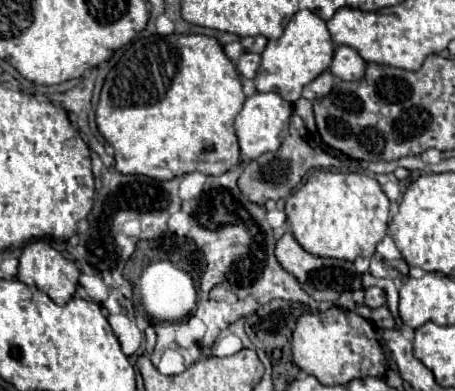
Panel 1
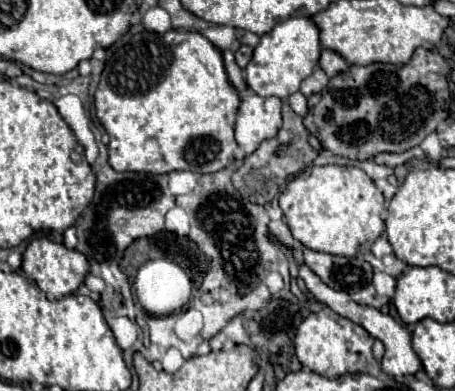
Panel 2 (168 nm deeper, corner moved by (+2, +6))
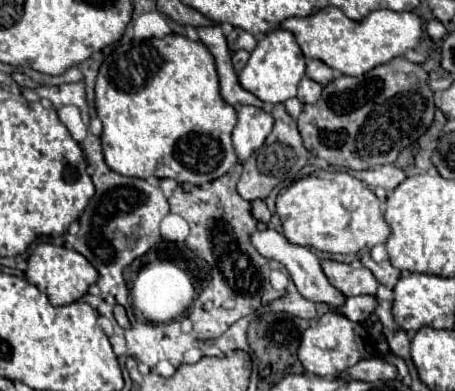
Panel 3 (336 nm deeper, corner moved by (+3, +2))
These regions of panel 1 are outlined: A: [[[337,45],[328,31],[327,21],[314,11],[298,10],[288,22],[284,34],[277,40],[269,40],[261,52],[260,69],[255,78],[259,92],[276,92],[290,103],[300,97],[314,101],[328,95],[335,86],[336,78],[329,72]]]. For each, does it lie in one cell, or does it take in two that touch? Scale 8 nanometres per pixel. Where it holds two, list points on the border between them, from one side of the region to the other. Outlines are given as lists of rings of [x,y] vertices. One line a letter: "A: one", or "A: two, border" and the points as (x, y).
A: two, border (328, 70), (325, 69), (312, 79), (302, 89), (302, 96)

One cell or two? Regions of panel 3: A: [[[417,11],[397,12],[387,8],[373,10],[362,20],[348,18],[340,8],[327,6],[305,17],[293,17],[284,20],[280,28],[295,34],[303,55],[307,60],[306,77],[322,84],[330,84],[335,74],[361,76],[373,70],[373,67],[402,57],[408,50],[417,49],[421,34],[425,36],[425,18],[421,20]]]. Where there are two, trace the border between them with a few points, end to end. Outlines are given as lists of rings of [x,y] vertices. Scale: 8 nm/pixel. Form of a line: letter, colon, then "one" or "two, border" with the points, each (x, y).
A: two, border (308, 59), (320, 59), (336, 72)

